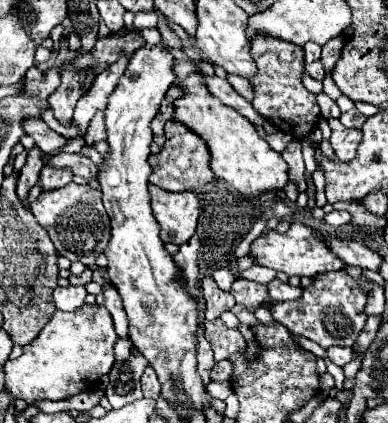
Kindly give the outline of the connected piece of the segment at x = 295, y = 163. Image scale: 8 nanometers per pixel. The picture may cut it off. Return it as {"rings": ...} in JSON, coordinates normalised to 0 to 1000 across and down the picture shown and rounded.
{"rings":[[[747,333],[742,348],[727,357],[727,371],[732,381],[742,385],[747,395],[747,428],[768,428],[768,447],[773,452],[789,452],[794,437],[784,428],[784,381],[778,381],[778,352],[773,352],[773,338],[763,333]]]}

